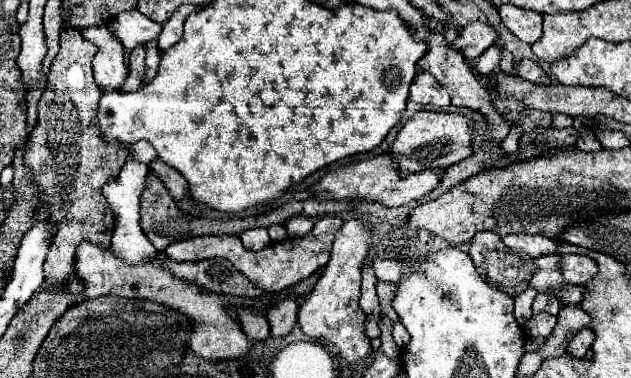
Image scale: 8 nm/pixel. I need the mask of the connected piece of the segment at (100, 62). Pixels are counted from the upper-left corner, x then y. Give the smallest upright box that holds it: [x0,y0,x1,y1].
[81,25,127,91]

